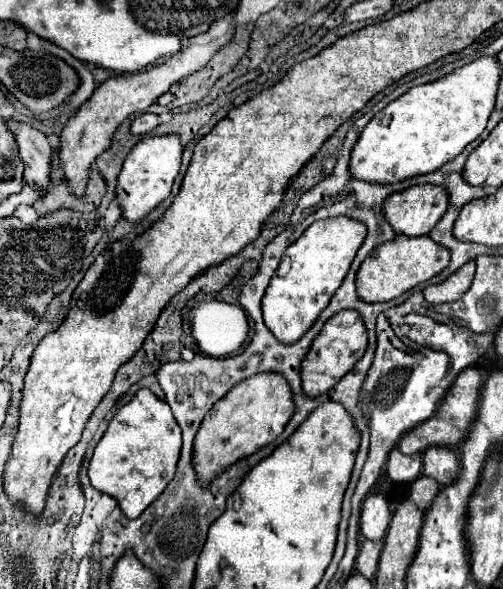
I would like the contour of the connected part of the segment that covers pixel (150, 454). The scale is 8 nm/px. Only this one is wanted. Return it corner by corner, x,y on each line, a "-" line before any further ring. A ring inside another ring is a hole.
143,388
109,422
89,462
89,480
95,490
113,496
127,518
137,518
171,482
181,450
181,428
169,404

